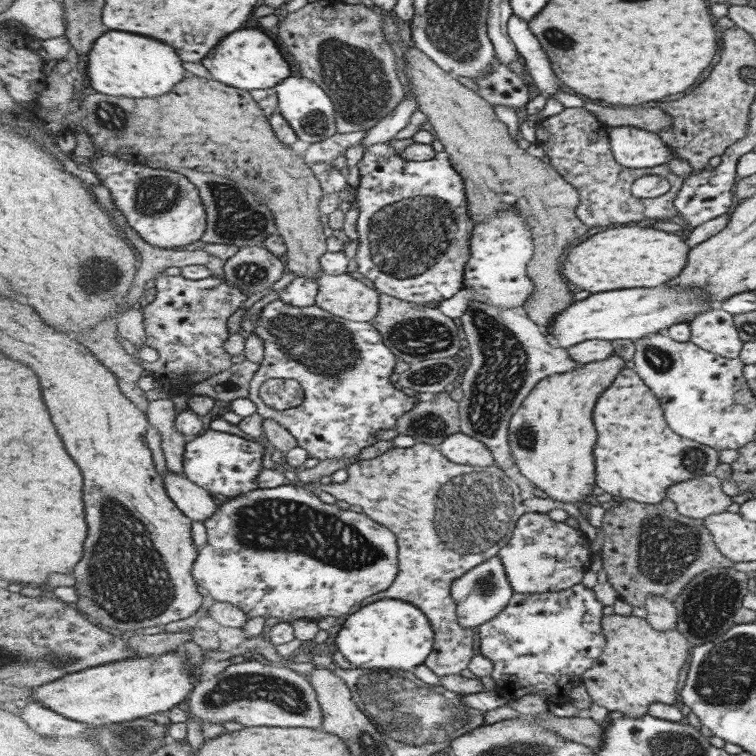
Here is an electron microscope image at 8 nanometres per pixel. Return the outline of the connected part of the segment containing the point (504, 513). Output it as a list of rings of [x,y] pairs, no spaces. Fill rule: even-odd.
[[[419,442],[407,448],[392,447],[373,459],[354,462],[346,470],[348,478],[345,482],[319,484],[315,492],[328,492],[336,500],[359,506],[375,522],[398,535],[400,547],[400,572],[394,585],[369,597],[364,604],[387,598],[413,603],[429,618],[435,631],[434,652],[427,657],[425,665],[440,678],[460,675],[470,668],[473,656],[477,655],[477,629],[467,629],[459,623],[457,602],[451,595],[454,583],[476,566],[498,557],[502,548],[509,544],[519,518],[529,512],[523,505],[519,486],[507,480],[505,472],[497,464],[489,468],[461,465],[447,458],[439,446]]]

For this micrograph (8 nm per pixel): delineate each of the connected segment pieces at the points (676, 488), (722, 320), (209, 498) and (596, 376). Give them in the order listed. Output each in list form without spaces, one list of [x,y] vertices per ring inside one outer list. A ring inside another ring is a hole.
[[[714,475],[675,484],[667,490],[666,498],[677,503],[678,511],[683,516],[702,520],[727,512],[733,504],[731,496],[723,492],[721,478]]]
[[[721,307],[699,314],[689,322],[692,328],[692,342],[705,350],[737,358],[744,344],[735,330],[733,317]]]
[[[168,469],[164,481],[170,497],[192,521],[204,523],[218,512],[219,506],[213,494],[195,484],[187,476],[181,476]]]
[[[615,352],[607,360],[582,364],[573,372],[543,378],[511,418],[510,445],[518,470],[556,503],[579,504],[592,499],[597,486],[593,454],[597,430],[593,412],[599,396],[629,364]]]

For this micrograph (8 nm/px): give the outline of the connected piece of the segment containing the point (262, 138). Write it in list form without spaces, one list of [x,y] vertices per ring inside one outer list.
[[[189,78],[163,97],[117,98],[95,93],[83,102],[87,133],[95,141],[98,153],[131,153],[139,165],[179,172],[179,167],[199,169],[241,182],[256,194],[260,204],[266,205],[276,220],[278,232],[287,243],[287,271],[295,277],[319,280],[323,276],[322,256],[327,254],[327,236],[321,222],[322,201],[325,196],[319,177],[306,157],[301,158],[291,146],[284,144],[275,133],[257,100],[247,90],[225,86],[217,80]]]

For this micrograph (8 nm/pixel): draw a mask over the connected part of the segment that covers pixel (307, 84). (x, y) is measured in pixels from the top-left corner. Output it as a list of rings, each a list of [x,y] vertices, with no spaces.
[[[291,76],[277,85],[275,92],[278,97],[277,110],[283,113],[283,116],[289,121],[301,141],[317,144],[338,134],[334,102],[318,83],[309,78]]]

